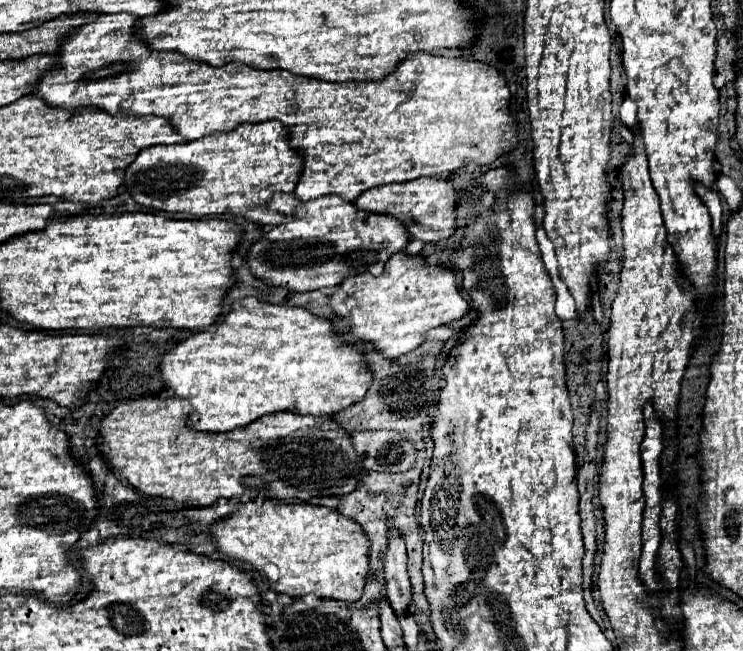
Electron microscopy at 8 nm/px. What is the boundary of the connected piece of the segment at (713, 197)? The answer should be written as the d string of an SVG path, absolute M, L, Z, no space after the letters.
M696 186L698 196L704 200L704 204L710 210L712 222L714 222L714 234L718 236L722 232L722 204L720 204L720 196L716 190L708 190L706 186Z

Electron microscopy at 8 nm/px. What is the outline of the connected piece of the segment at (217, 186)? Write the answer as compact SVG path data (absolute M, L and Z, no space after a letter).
M270 120L262 124L242 124L226 134L212 134L188 144L174 146L150 146L142 150L126 170L124 188L142 206L164 212L186 212L198 218L220 216L238 208L266 206L276 192L294 192L294 186L302 174L302 154L290 146L290 130L282 122Z

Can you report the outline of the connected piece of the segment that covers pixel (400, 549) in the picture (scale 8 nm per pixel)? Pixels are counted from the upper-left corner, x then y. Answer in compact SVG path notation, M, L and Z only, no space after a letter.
M390 528L390 544L384 556L384 576L386 576L386 598L398 616L406 616L412 606L412 586L406 572L406 548L400 532Z

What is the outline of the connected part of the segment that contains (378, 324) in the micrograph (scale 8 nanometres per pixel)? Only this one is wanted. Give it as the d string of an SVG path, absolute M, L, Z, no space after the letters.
M396 252L384 266L382 276L374 278L370 272L362 272L358 276L348 276L332 294L330 298L332 308L336 314L344 318L344 322L350 324L350 334L356 340L366 340L376 346L376 350L384 356L398 358L402 354L408 354L416 350L420 344L424 344L424 336L428 330L458 322L470 312L470 304L462 294L462 288L456 280L456 274L452 268L442 264L426 264L422 256L410 256L408 252Z

